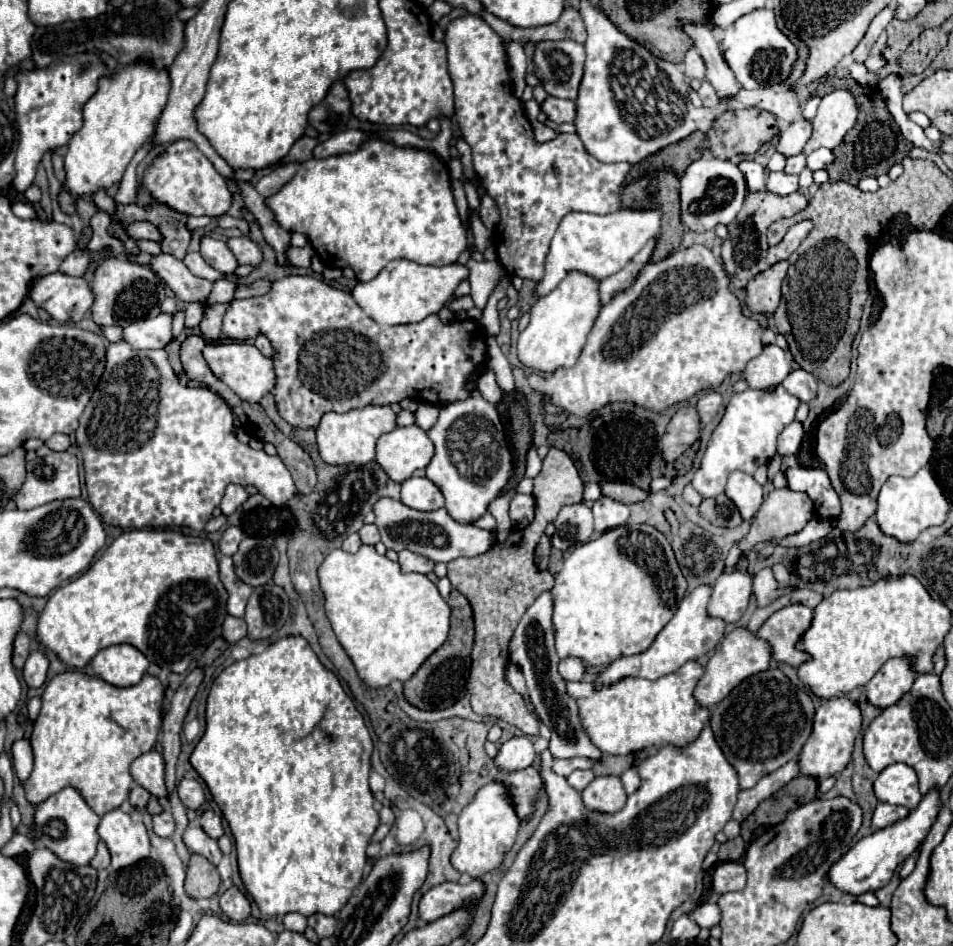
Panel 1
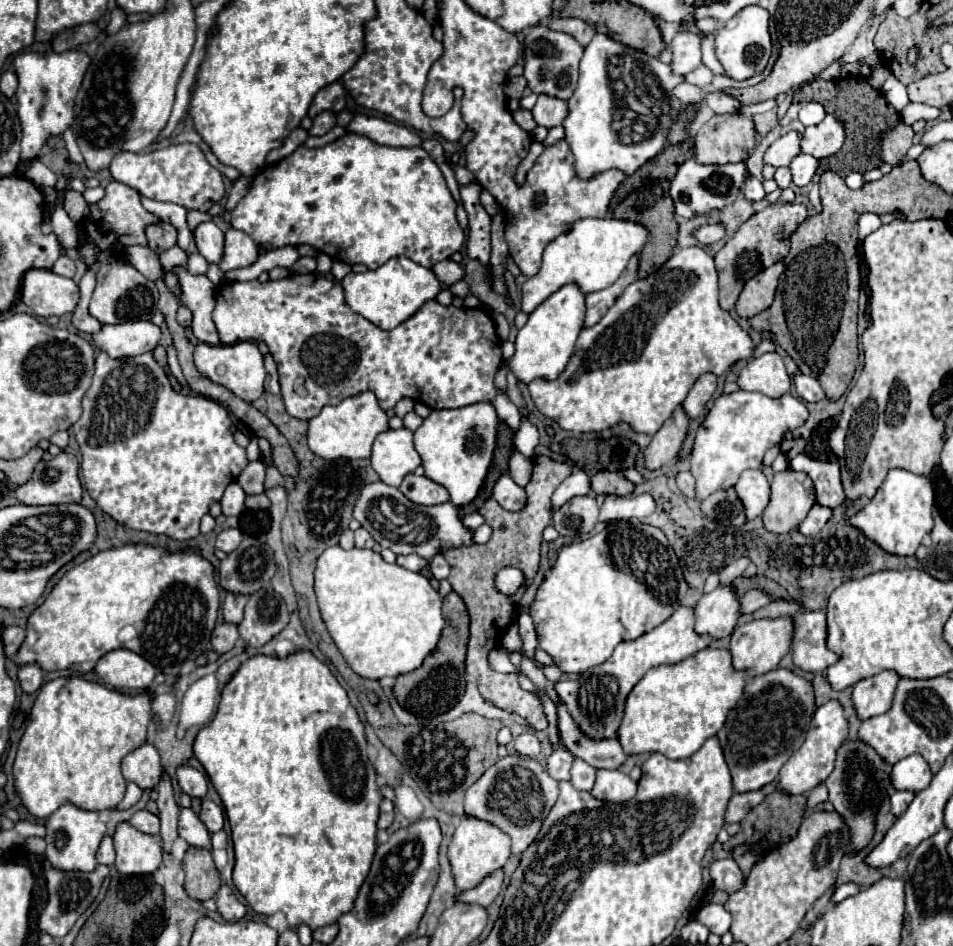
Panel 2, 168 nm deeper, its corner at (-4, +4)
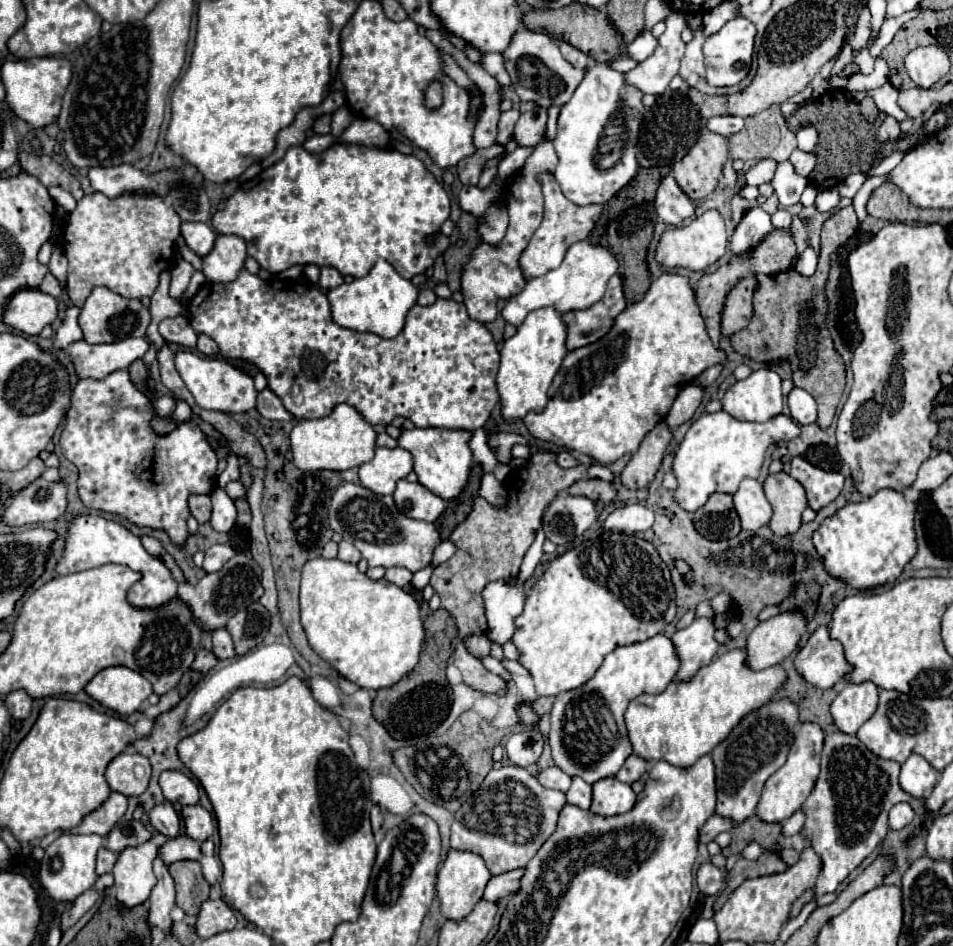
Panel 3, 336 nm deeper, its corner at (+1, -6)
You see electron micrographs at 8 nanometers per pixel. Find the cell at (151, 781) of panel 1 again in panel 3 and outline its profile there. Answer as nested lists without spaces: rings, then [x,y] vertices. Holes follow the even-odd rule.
[[[126,751],[110,761],[106,769],[106,781],[112,791],[118,791],[126,797],[142,795],[148,787],[150,771],[150,761],[144,755]]]

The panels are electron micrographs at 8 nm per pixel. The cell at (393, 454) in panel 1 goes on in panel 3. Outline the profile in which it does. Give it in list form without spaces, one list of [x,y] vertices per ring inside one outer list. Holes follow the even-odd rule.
[[[378,447],[374,451],[374,459],[360,465],[358,477],[366,489],[378,495],[392,495],[396,489],[396,481],[404,479],[410,471],[412,455],[406,449]]]

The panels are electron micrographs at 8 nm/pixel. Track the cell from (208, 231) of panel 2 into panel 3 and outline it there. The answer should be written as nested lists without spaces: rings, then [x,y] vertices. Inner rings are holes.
[[[186,221],[182,223],[180,227],[182,231],[182,237],[186,241],[186,245],[200,257],[208,255],[214,247],[214,241],[216,241],[216,233],[210,225],[206,223],[192,223],[192,221]]]

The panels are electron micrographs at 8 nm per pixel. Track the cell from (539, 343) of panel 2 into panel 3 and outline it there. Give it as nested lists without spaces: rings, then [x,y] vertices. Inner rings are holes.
[[[542,307],[538,311],[530,311],[518,331],[504,341],[500,351],[500,371],[496,377],[496,389],[500,395],[500,415],[506,423],[522,421],[528,413],[538,413],[546,407],[548,387],[566,355],[566,325],[562,321],[562,313],[552,307]]]

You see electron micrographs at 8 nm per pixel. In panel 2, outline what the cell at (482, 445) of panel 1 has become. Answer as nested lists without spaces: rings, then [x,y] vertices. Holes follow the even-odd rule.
[[[483,401],[459,409],[435,409],[415,431],[415,449],[421,453],[425,475],[449,491],[455,507],[469,505],[485,483],[497,445],[497,425],[495,407]]]

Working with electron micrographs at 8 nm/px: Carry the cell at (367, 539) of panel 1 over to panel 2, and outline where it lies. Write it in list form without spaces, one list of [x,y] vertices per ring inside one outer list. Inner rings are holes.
[[[359,527],[355,531],[355,547],[359,547],[359,549],[373,549],[373,545],[375,545],[375,539],[371,537],[371,533],[367,533],[367,529]]]

